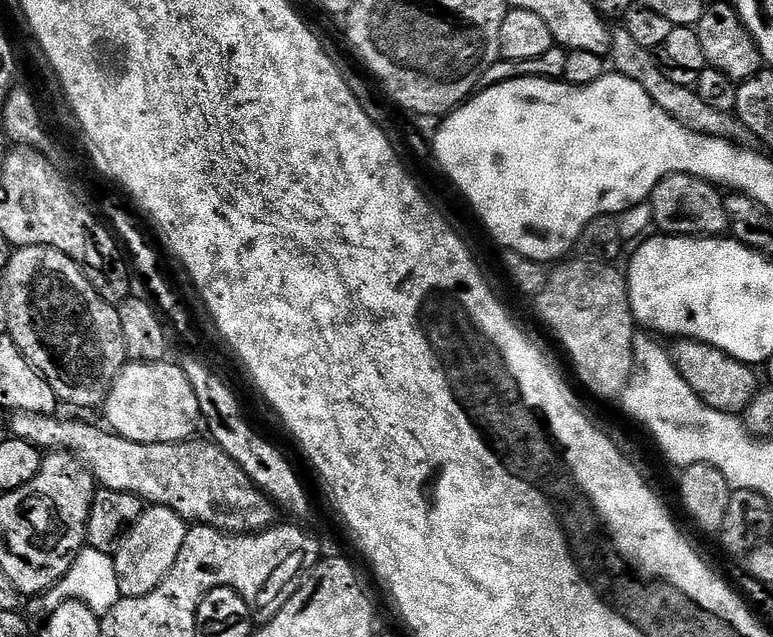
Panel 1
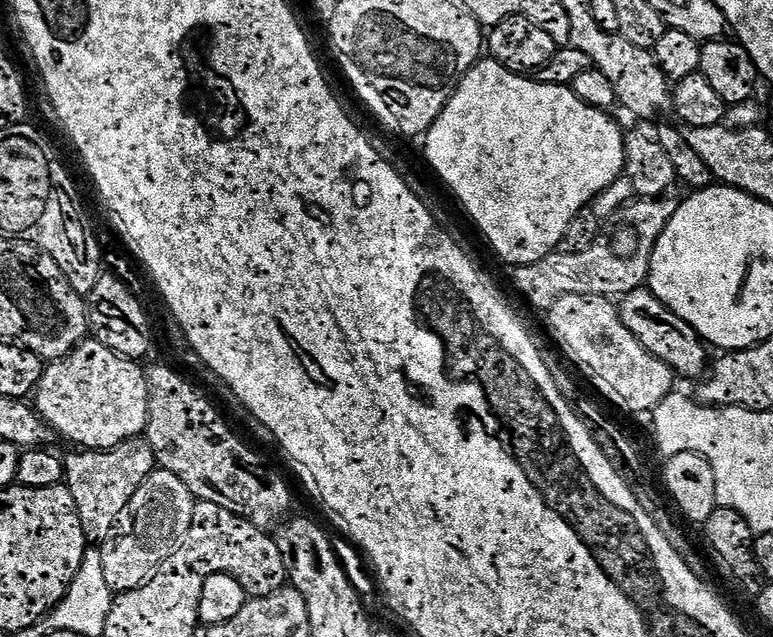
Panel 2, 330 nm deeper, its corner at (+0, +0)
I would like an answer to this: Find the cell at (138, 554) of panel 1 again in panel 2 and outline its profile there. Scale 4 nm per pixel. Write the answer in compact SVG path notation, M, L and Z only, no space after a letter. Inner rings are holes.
M163 470L150 473L146 482L138 486L138 494L130 498L130 506L118 525L118 534L105 540L100 548L106 586L119 594L145 584L160 563L184 540L194 518L195 505L196 500L182 478Z

